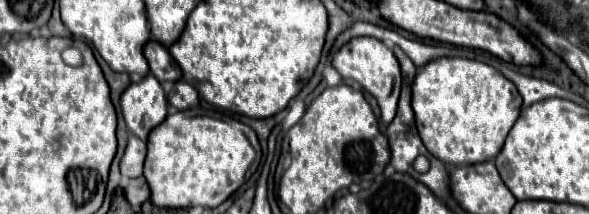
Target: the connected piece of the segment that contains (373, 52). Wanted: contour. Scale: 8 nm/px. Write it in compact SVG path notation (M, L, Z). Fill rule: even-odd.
M359 36L349 40L331 60L331 66L341 74L343 80L353 80L359 86L363 86L379 104L381 110L381 120L383 126L387 126L397 110L397 100L399 100L399 92L401 92L401 68L399 62L395 58L395 54L377 38L369 38L369 36Z

